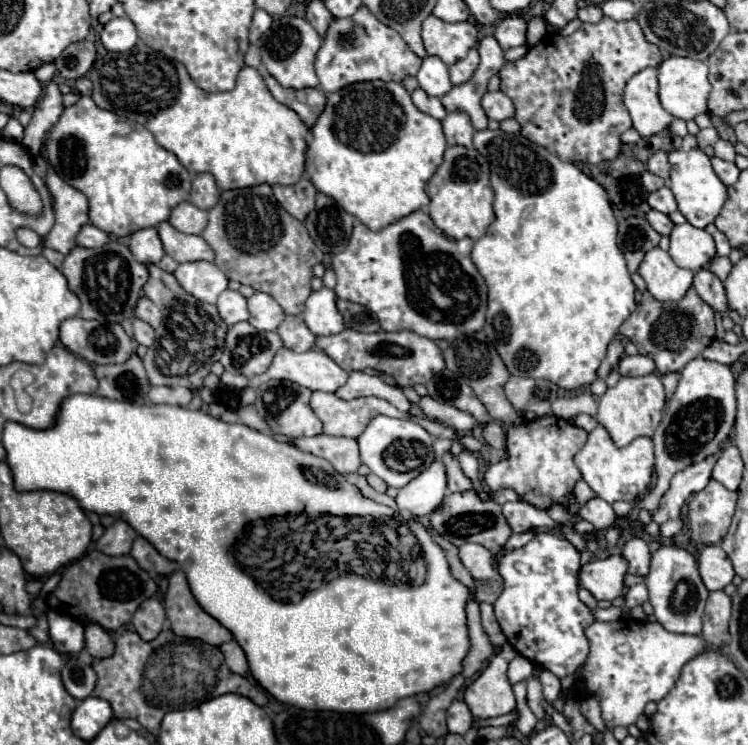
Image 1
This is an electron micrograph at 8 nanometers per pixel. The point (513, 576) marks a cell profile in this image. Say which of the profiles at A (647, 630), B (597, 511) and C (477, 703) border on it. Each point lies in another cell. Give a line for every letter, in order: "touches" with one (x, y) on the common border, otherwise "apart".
A: touches (588, 641)
B: apart
C: touches (512, 646)

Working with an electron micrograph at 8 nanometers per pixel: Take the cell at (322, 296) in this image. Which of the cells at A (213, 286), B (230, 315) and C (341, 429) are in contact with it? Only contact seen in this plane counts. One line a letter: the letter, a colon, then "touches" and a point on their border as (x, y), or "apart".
A: apart
B: apart
C: apart

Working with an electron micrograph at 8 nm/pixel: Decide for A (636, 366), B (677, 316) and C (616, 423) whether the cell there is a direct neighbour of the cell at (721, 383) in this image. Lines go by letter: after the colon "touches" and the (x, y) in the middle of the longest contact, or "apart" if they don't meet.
A: apart
B: touches (689, 361)
C: touches (661, 419)

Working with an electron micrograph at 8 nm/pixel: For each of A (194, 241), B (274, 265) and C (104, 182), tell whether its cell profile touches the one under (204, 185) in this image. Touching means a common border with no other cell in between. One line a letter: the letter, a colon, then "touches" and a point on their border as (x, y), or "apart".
A: apart
B: touches (216, 202)
C: touches (190, 188)

